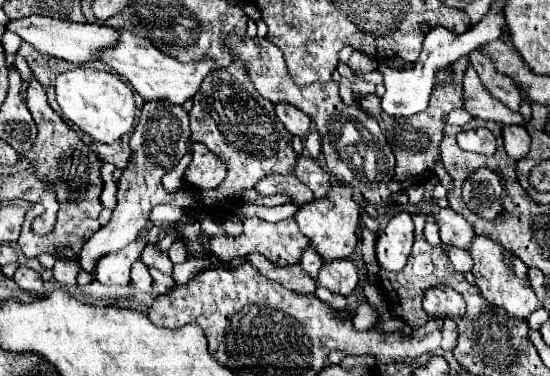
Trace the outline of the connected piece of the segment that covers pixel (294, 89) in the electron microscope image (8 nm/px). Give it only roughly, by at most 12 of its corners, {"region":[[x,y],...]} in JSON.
{"region":[[268,39],[240,43],[258,93],[302,109],[332,175],[378,207],[394,155],[378,123],[338,83],[298,87]]}

